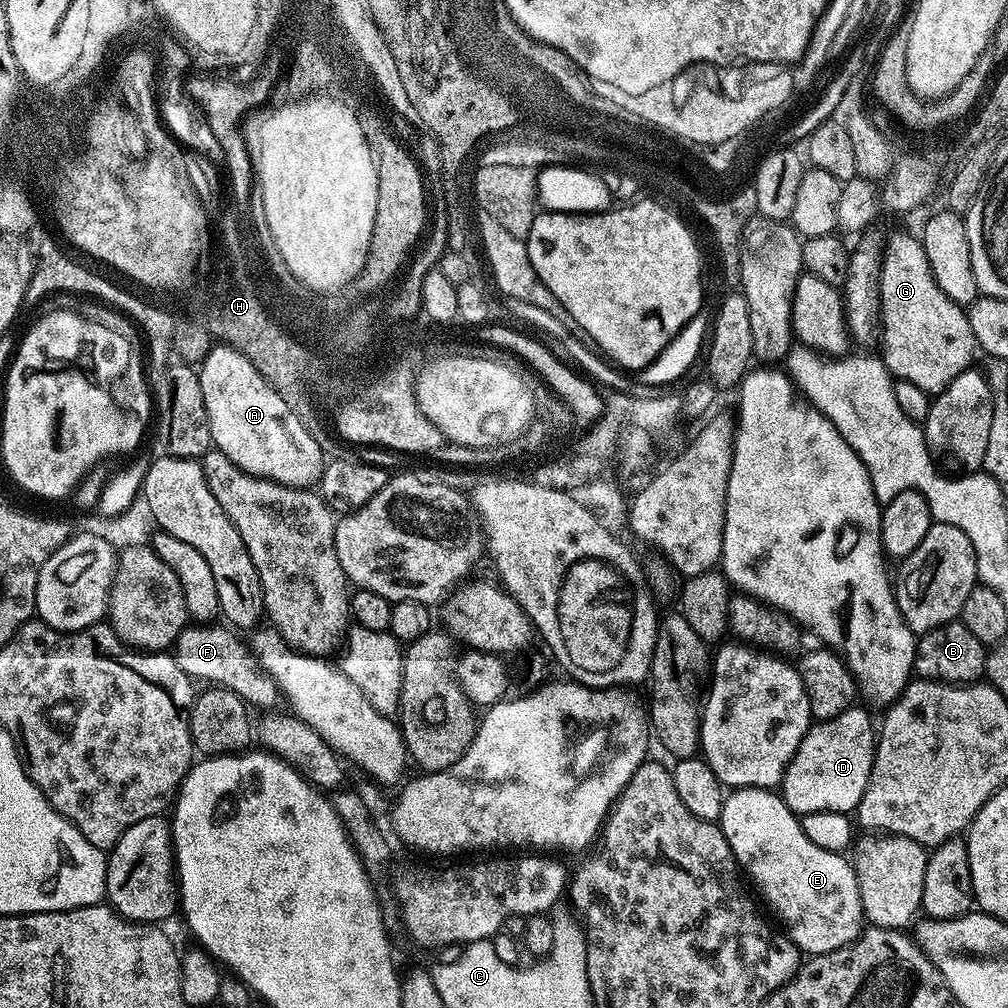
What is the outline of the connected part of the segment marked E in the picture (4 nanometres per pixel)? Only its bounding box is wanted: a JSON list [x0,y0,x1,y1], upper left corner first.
[718,788,864,956]

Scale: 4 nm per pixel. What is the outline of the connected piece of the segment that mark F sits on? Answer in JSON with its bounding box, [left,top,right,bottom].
[174,622,282,709]

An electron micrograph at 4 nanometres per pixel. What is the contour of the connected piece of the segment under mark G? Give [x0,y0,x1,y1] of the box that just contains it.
[878,232,978,394]

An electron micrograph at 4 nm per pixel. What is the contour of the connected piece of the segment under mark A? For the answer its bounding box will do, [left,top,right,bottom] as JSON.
[198,344,326,488]

